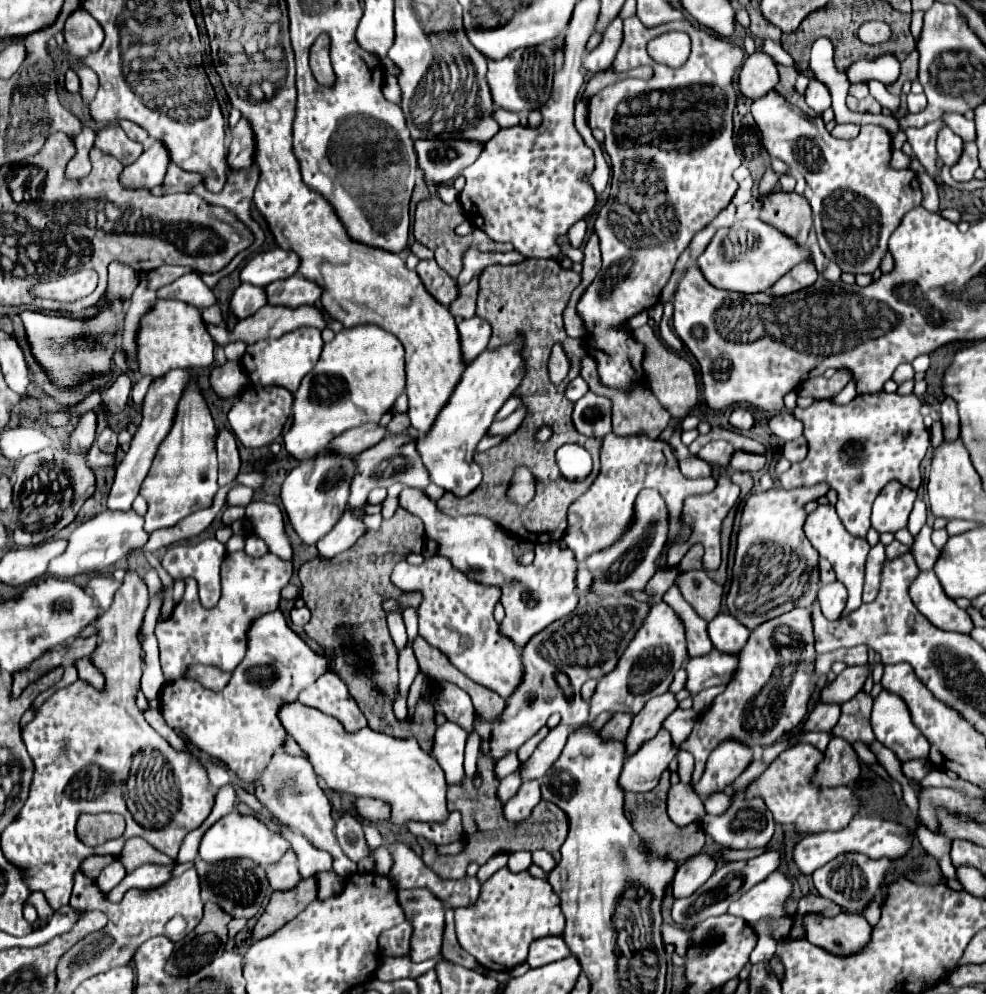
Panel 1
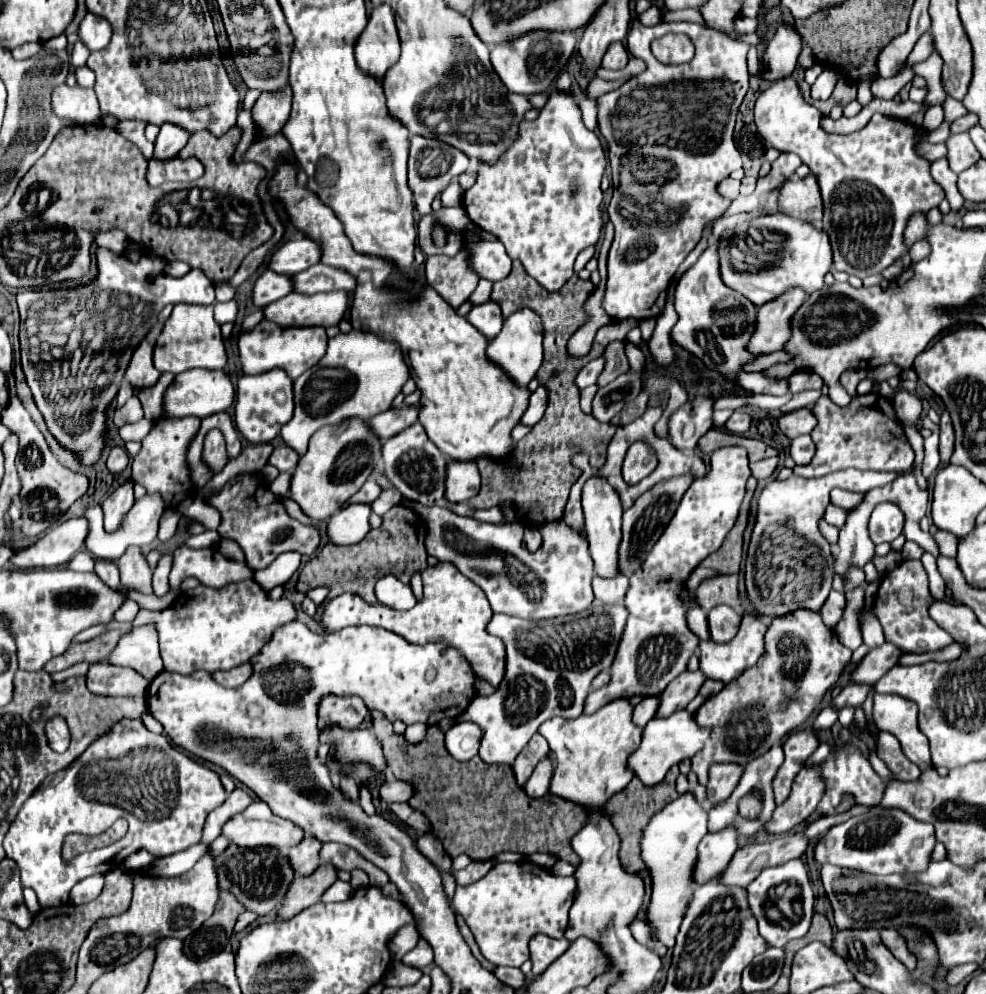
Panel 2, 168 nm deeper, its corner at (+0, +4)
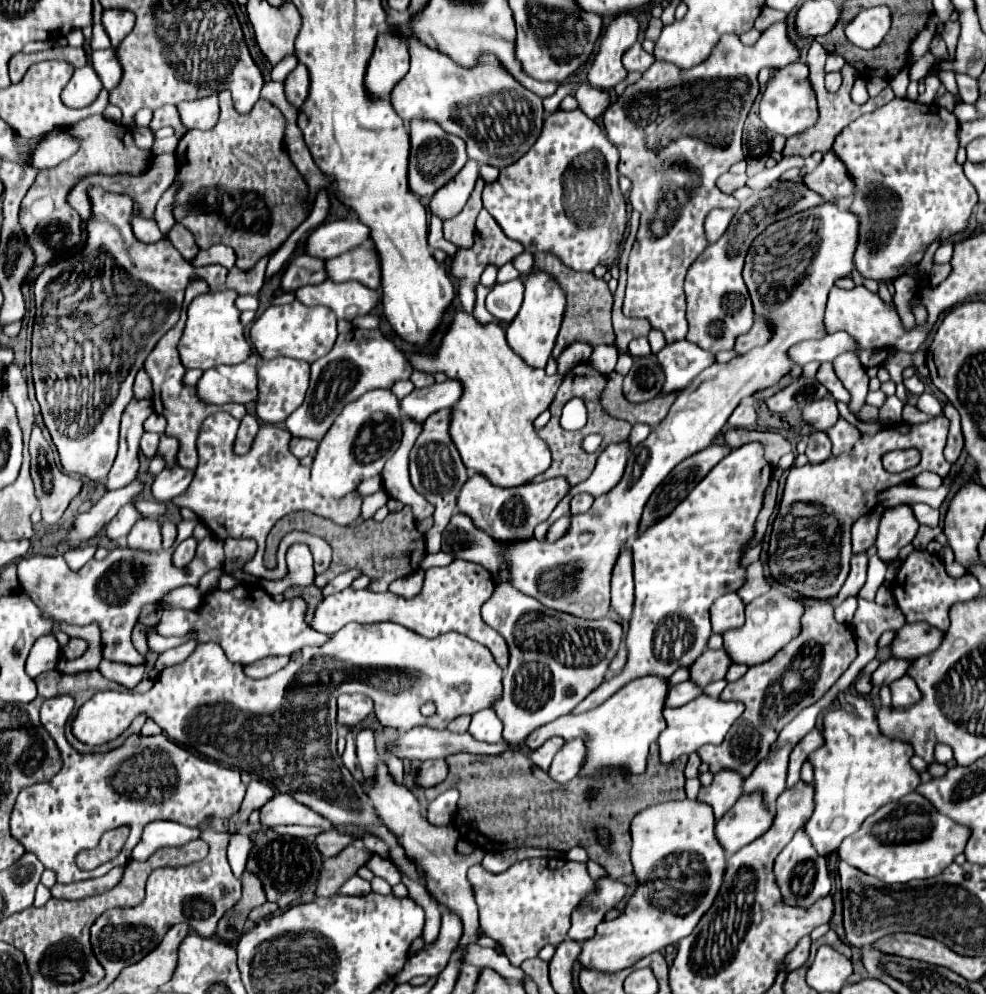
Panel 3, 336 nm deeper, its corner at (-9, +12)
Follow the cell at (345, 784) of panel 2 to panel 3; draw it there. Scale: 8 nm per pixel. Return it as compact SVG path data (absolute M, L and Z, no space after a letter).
M349 729L346 734L346 746L345 750L341 756L344 766L353 773L357 775L355 771L355 765L357 765L357 755L356 755L356 744L355 744L355 733Z

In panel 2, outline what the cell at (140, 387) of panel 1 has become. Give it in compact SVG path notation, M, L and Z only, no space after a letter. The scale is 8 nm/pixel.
M162 373L158 383L154 387L144 387L140 389L138 393L138 399L142 403L142 409L144 409L144 417L150 419L150 421L158 421L160 413L162 413L162 397L164 397L164 391L166 387L172 383L174 375L170 373Z

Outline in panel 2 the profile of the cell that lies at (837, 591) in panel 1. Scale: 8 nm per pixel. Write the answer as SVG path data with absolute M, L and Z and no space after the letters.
M832 589L828 599L826 599L826 603L822 605L822 619L824 619L826 627L834 629L836 623L842 619L844 609L846 609L846 597L844 597L844 593Z

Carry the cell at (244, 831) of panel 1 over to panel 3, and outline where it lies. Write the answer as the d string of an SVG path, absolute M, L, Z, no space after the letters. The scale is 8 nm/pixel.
M277 793L269 803L261 807L261 823L267 827L277 825L325 825L325 819L309 809L307 805L295 801L289 793Z

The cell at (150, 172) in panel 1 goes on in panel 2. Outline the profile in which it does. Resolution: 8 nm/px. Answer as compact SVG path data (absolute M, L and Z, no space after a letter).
M164 123L160 127L160 133L158 133L158 139L154 143L154 159L172 159L178 155L178 151L186 145L186 141L190 139L190 133L176 127L176 125L170 125L170 123Z

